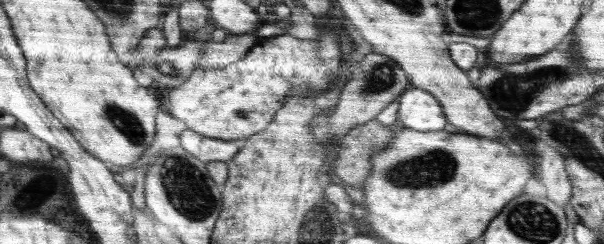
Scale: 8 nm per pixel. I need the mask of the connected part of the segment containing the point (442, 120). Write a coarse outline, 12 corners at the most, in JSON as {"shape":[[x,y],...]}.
{"shape":[[410,86],[398,97],[397,124],[431,132],[446,127],[439,99]]}

